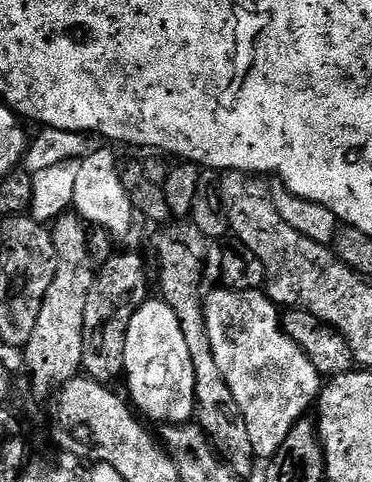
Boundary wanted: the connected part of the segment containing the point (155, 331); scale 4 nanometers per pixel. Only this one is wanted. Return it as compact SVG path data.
M161 297L147 298L128 325L128 337L124 341L125 383L130 390L129 402L147 420L155 419L158 425L186 425L195 418L196 373L192 369L192 357L176 313Z

